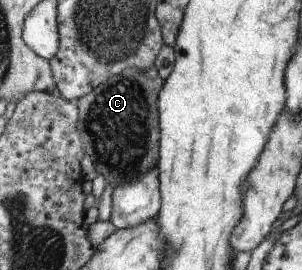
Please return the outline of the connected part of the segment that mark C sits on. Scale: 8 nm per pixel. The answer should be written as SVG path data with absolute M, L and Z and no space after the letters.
M156 66L141 71L139 68L127 68L123 77L113 77L111 81L102 83L91 93L78 99L76 103L80 109L78 127L82 131L82 140L85 143L86 153L95 161L97 172L113 188L127 185L143 177L147 171L158 167L159 143L161 143L161 124L159 98L164 87L164 80Z

